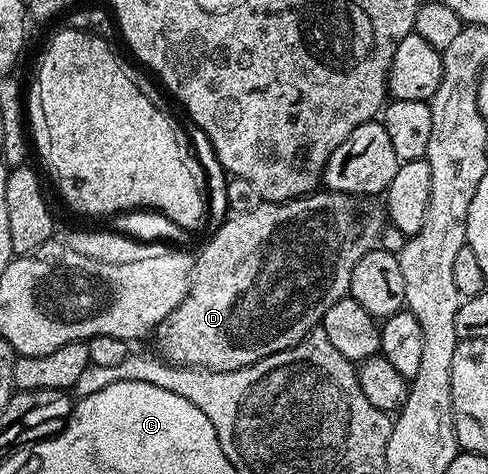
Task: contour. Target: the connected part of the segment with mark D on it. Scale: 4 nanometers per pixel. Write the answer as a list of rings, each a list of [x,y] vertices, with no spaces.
[[[320,193],[291,198],[288,202],[261,201],[254,212],[232,214],[217,228],[200,255],[195,255],[187,296],[155,331],[159,353],[167,361],[178,366],[200,366],[203,370],[246,368],[301,342],[323,323],[330,304],[349,297],[354,264],[377,249],[386,225],[386,211],[372,196]]]

